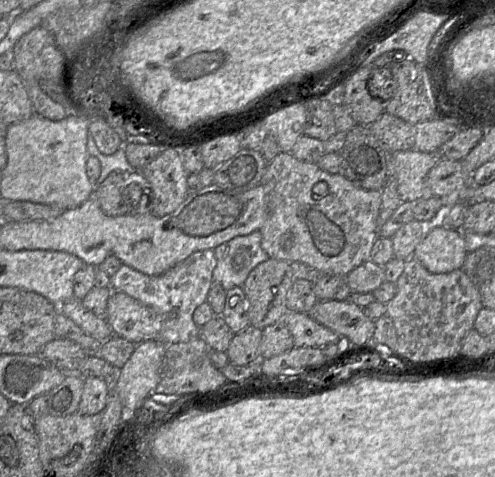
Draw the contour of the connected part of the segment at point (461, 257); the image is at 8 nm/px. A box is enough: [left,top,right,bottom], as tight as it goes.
[412,222,467,274]

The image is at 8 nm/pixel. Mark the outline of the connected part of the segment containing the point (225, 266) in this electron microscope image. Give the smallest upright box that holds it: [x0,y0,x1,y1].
[213,230,270,291]

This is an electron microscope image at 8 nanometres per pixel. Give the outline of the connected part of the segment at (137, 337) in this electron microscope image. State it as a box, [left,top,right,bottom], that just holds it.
[106,291,164,345]

